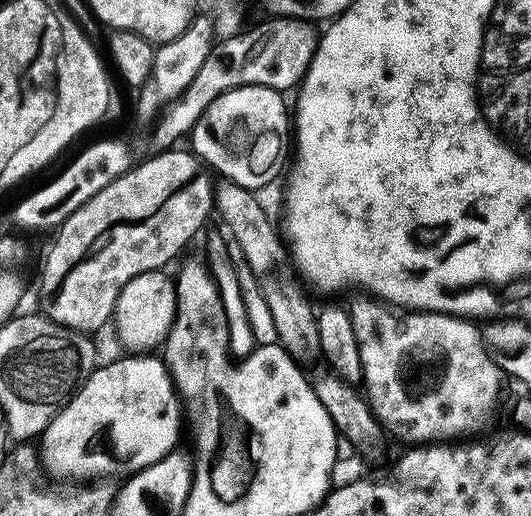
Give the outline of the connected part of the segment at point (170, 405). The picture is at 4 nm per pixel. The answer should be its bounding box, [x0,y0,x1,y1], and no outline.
[41,356,185,480]

